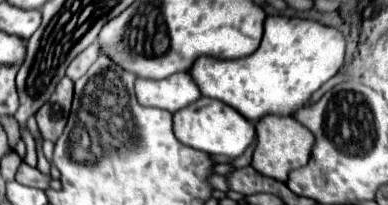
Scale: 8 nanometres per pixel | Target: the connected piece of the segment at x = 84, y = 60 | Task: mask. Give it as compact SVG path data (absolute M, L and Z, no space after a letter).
M94 42L92 46L88 46L82 54L78 54L78 56L70 62L70 66L68 66L68 70L66 70L66 76L70 76L72 80L78 80L80 76L84 76L84 74L88 72L88 68L94 64L94 60L98 58L98 54L100 54L100 44Z

